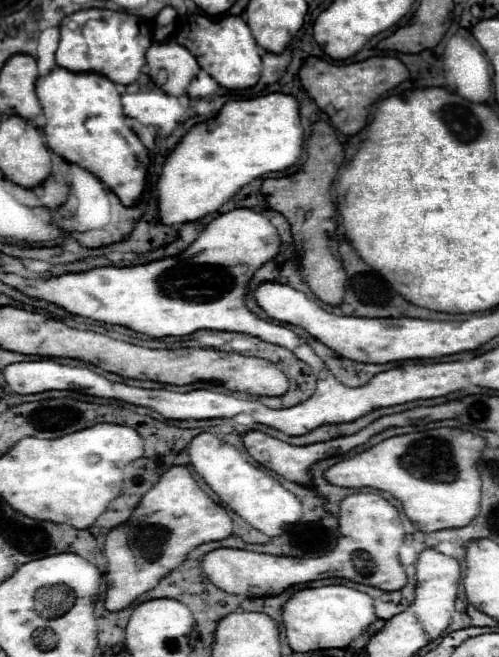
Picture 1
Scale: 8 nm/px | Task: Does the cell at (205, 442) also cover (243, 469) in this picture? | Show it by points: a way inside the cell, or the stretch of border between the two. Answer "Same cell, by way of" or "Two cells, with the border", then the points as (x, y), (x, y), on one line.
Same cell, by way of (238, 465)

